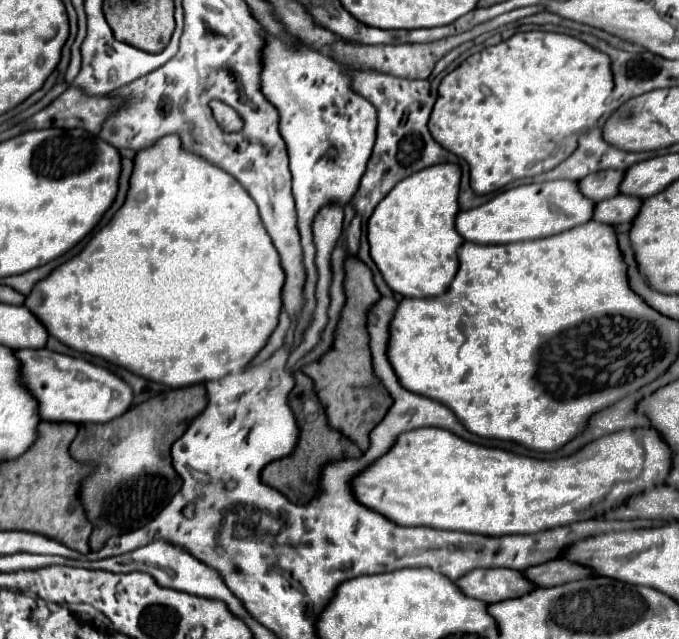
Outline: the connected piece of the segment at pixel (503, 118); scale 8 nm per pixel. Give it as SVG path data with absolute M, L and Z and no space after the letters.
M518 32L470 56L444 76L428 128L440 146L468 162L472 190L476 194L486 194L518 178L532 178L548 172L564 162L576 150L578 138L604 114L612 88L614 80L606 54L566 34Z

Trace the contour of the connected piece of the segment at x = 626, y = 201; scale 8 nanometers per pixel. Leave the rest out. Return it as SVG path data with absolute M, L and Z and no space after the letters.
M618 194L616 198L596 202L592 220L614 226L614 224L622 224L622 222L632 222L634 216L638 214L638 210L640 210L640 198Z

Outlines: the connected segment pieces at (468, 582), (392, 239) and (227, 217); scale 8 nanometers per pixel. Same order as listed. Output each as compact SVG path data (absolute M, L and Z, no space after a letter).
M492 568L492 570L472 570L464 574L464 578L456 580L456 586L470 598L482 600L486 604L502 602L508 598L520 598L534 590L534 584L522 576L522 572L508 568Z
M434 164L416 174L400 180L388 196L376 206L368 218L368 244L370 256L378 270L382 272L386 284L402 296L438 296L442 294L456 270L458 270L458 248L464 242L454 228L458 214L458 186L460 186L460 166L458 164Z
M176 134L160 138L160 142L148 146L148 150L140 150L134 156L134 170L130 176L130 188L126 194L126 202L122 208L112 216L112 220L100 228L90 242L84 246L84 250L74 256L72 260L60 264L56 270L52 270L44 280L40 280L32 294L26 296L24 306L48 326L48 334L66 344L72 350L98 356L110 364L124 366L126 370L132 370L132 374L138 374L146 380L166 384L170 388L182 388L190 384L200 384L208 380L220 380L232 370L238 370L246 366L268 342L268 336L274 332L278 324L278 314L282 308L282 288L284 288L284 270L280 266L278 252L262 226L260 214L252 198L244 192L240 182L224 172L222 168L214 166L206 158L200 158L196 154L190 154L182 148L182 142Z

